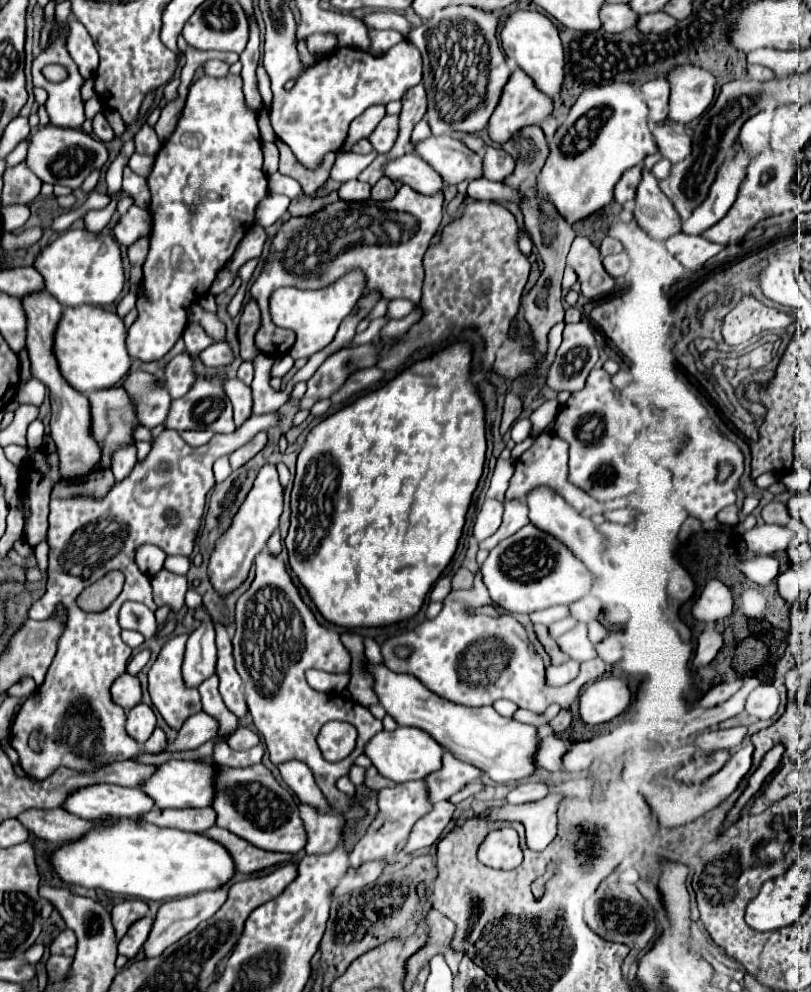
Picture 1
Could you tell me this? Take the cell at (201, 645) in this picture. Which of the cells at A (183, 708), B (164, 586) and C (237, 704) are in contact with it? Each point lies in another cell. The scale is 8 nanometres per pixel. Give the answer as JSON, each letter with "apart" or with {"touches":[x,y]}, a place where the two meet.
{"A":{"touches":[181,667]},"B":"apart","C":{"touches":[216,649]}}

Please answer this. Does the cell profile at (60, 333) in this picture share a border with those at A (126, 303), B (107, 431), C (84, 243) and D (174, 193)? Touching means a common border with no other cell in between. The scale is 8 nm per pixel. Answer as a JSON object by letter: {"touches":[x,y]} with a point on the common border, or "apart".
{"A":{"touches":[117,313]},"B":{"touches":[103,389]},"C":{"touches":[88,304]},"D":{"touches":[126,347]}}

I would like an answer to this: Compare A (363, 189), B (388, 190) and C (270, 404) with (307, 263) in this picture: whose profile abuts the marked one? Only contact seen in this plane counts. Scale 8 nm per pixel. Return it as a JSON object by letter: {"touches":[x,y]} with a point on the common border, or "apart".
{"A":{"touches":[354,200]},"B":{"touches":[384,200]},"C":{"touches":[268,353]}}

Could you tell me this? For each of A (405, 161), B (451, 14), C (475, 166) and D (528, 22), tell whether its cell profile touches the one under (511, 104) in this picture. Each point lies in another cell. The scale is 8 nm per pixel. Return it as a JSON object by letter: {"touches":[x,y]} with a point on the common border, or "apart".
{"A":"apart","B":{"touches":[499,99]},"C":"apart","D":{"touches":[534,82]}}

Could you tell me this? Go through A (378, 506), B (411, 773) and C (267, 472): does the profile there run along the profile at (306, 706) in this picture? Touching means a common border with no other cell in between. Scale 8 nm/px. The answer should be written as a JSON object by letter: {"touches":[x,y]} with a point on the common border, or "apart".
{"A":{"touches":[333,624]},"B":{"touches":[370,739]},"C":{"touches":[257,554]}}

